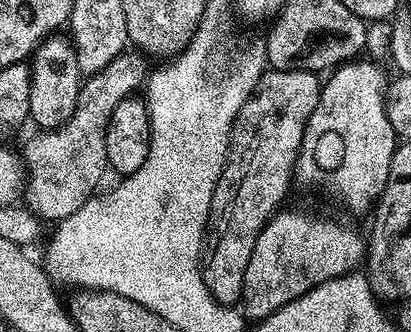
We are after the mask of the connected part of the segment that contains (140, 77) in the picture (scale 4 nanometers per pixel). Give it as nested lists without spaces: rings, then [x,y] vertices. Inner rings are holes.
[[[137,51],[120,53],[100,73],[84,78],[79,99],[71,119],[58,129],[38,132],[23,148],[23,159],[27,164],[27,201],[34,213],[51,223],[67,219],[67,215],[75,215],[87,199],[98,192],[101,176],[107,173],[107,123],[111,123],[111,115],[115,107],[123,103],[123,99],[134,96],[146,84],[151,65]]]

